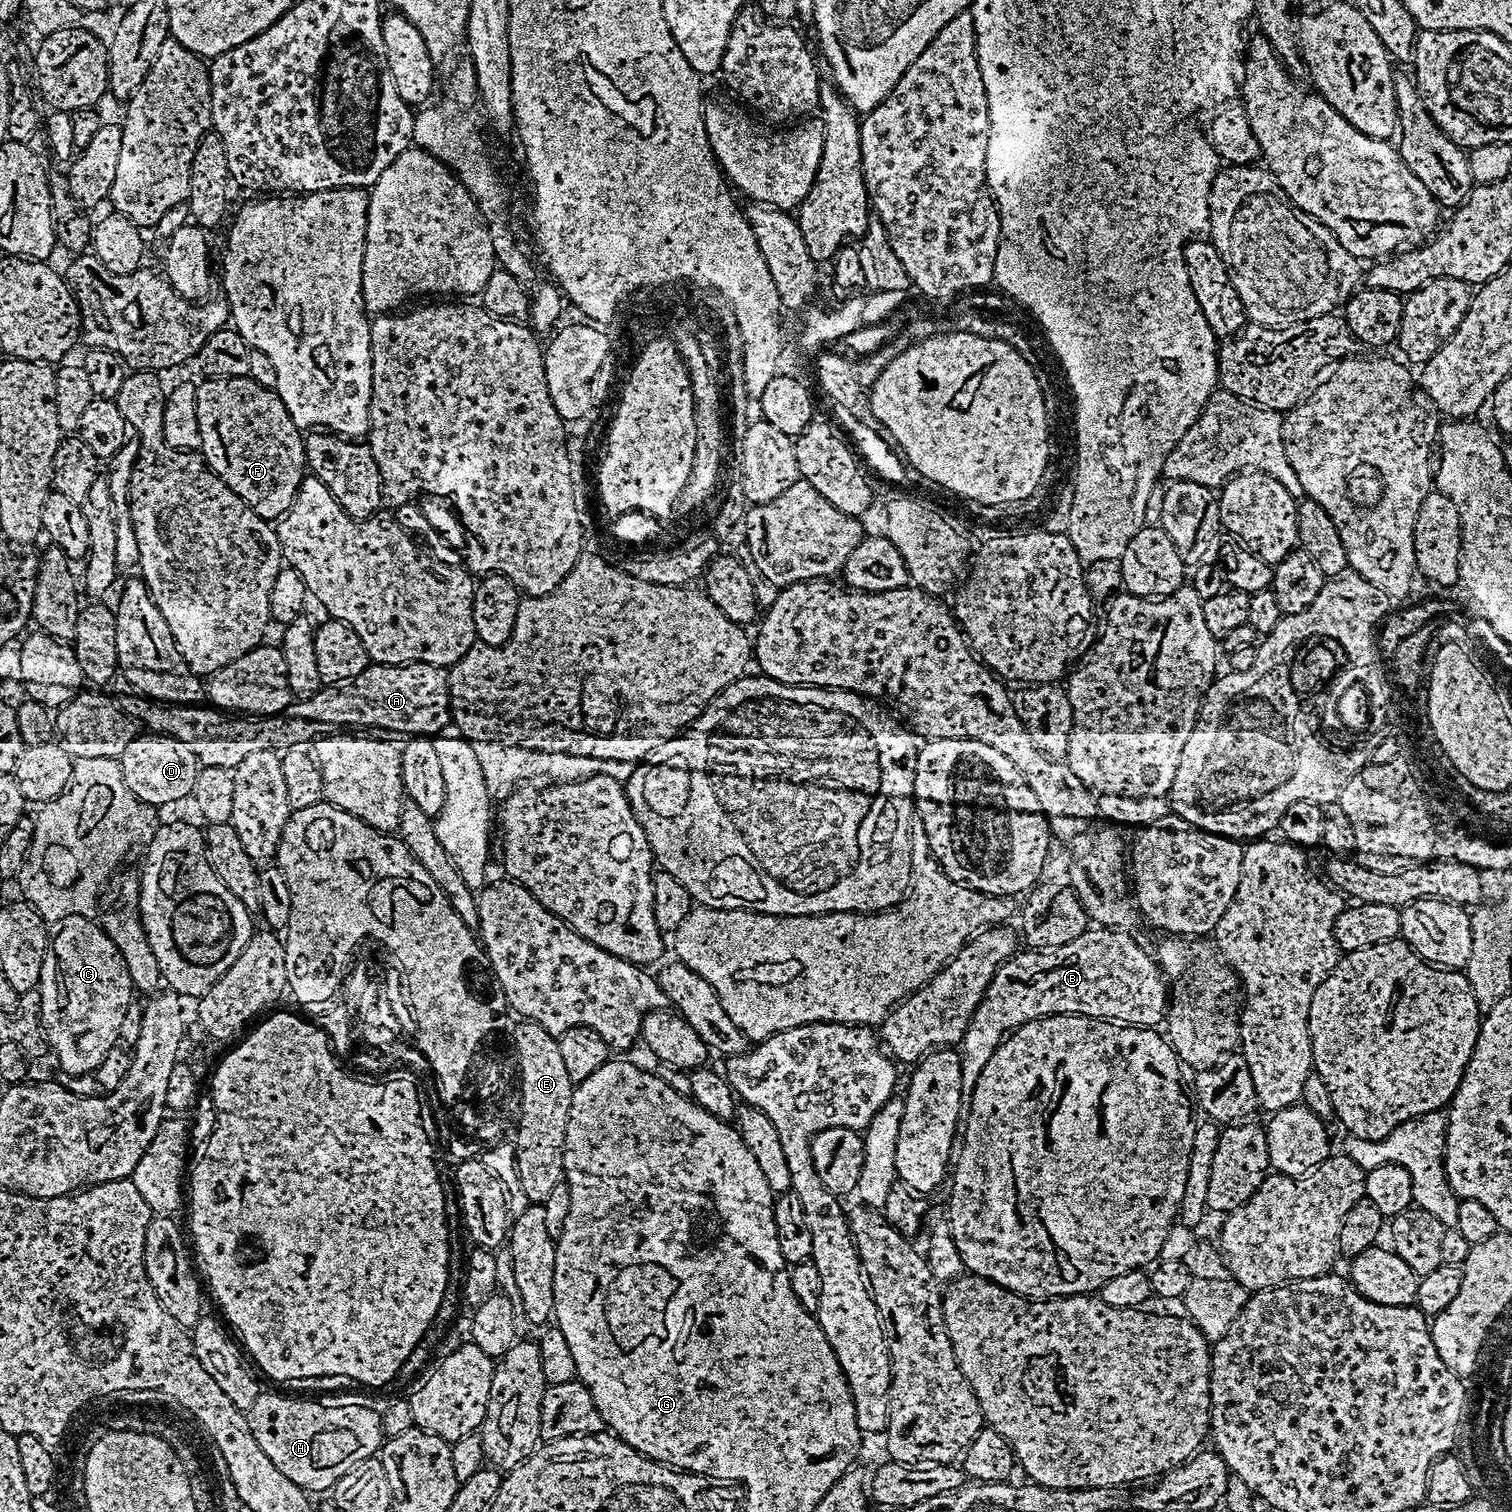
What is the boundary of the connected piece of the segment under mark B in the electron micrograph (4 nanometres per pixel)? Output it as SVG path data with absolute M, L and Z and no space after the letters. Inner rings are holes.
M1092 926L1074 942L1057 948L1020 950L994 974L982 1002L974 1010L958 1048L962 1066L962 1104L959 1122L950 1146L949 1165L962 1156L966 1121L974 1086L1005 1036L1026 1022L1043 1016L1089 1016L1118 1024L1151 1028L1165 1023L1170 1003L1170 985L1153 953L1148 952L1120 926Z

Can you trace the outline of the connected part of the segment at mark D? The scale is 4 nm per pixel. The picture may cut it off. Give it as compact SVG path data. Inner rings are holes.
M140 734L122 750L118 757L122 778L126 786L140 799L141 804L176 804L179 800L188 800L196 785L196 775L201 765L194 750L186 746L186 742L178 742L173 736L159 734Z

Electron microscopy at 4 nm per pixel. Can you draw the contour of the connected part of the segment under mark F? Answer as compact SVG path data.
M239 376L238 378L226 378L225 380L219 378L205 379L205 384L199 385L196 394L196 401L198 402L198 422L200 423L200 447L199 451L207 462L208 467L212 469L216 475L222 478L222 482L226 482L226 486L230 486L230 490L234 490L234 494L238 494L238 498L242 498L248 507L256 511L263 520L269 522L279 521L281 516L284 516L290 510L296 495L300 490L300 483L304 481L306 475L306 461L304 458L304 436L299 424L294 422L294 418L286 410L286 406L282 402L280 393L270 389L263 388L257 380L246 376Z

